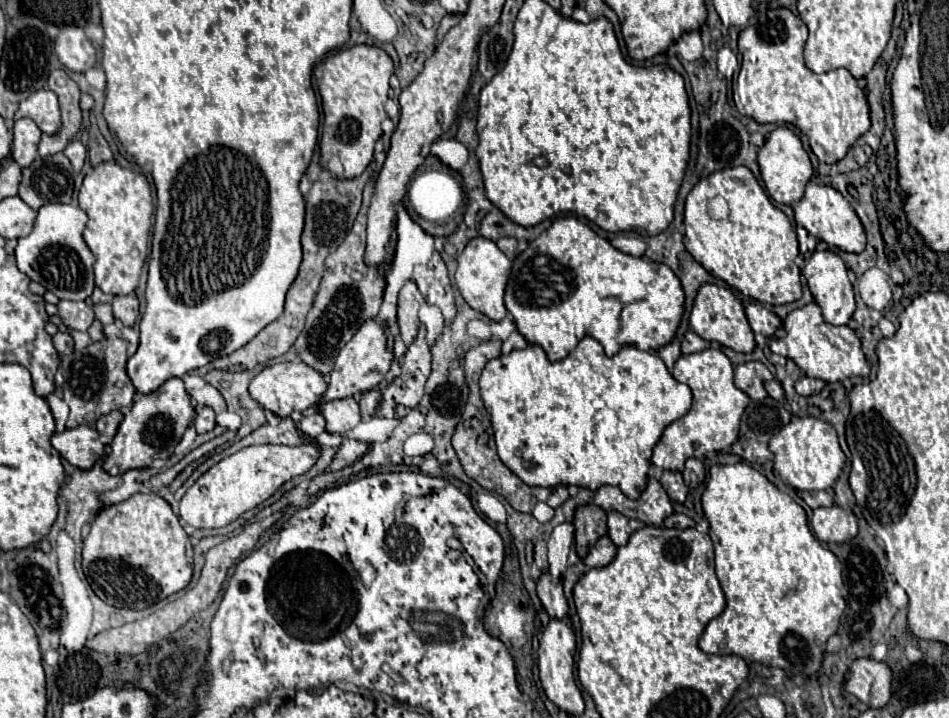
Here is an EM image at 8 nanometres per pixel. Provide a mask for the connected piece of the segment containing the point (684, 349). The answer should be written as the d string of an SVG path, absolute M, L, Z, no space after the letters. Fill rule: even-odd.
M687 331L681 339L681 353L699 353L699 351L705 351L709 349L709 341L701 339L699 335L695 335L693 331Z

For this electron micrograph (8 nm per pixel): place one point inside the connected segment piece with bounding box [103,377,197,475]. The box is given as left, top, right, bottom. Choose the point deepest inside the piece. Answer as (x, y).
(155, 423)

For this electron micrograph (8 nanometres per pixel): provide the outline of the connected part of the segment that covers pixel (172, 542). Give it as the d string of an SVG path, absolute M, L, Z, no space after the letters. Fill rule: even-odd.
M135 493L121 503L103 507L89 523L89 533L83 539L83 573L101 601L113 607L147 609L189 585L193 577L193 545L181 527L179 515L173 513L163 497L157 493Z

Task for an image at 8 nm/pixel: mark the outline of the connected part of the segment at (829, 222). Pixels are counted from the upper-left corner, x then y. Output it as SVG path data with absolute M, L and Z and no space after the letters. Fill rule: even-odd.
M811 181L805 189L805 197L793 205L795 211L795 223L805 227L813 237L839 247L845 253L861 253L865 249L865 229L851 207L851 203L833 187L817 185Z

